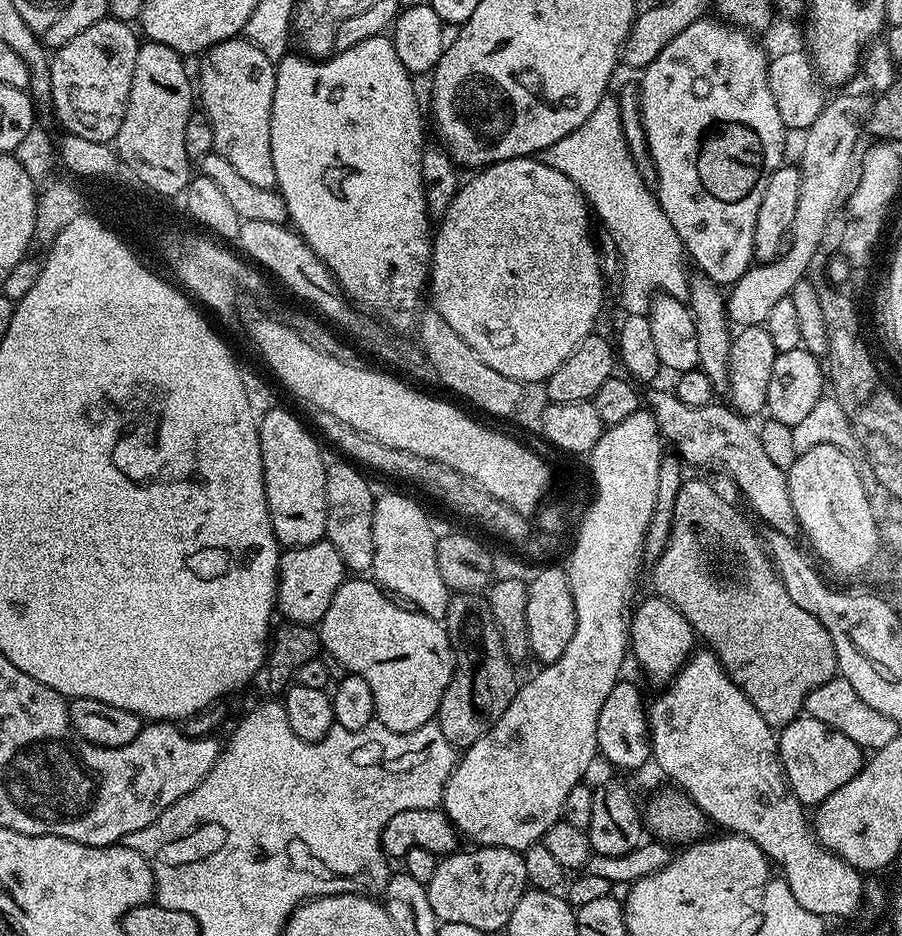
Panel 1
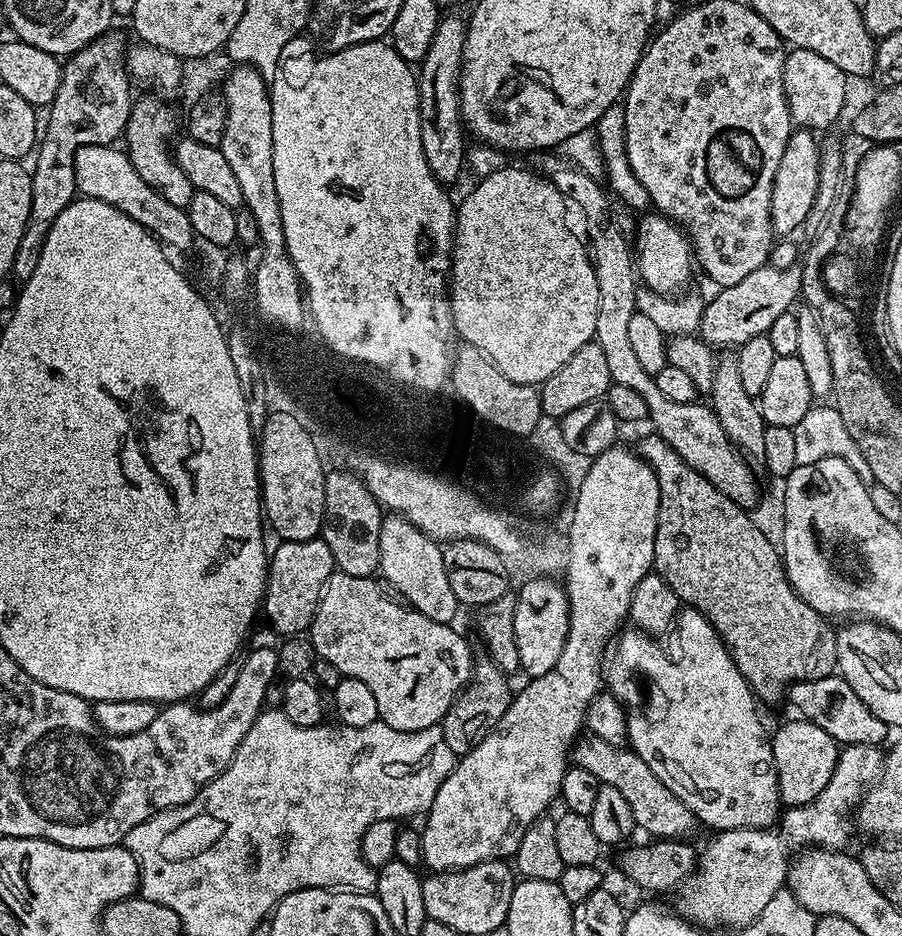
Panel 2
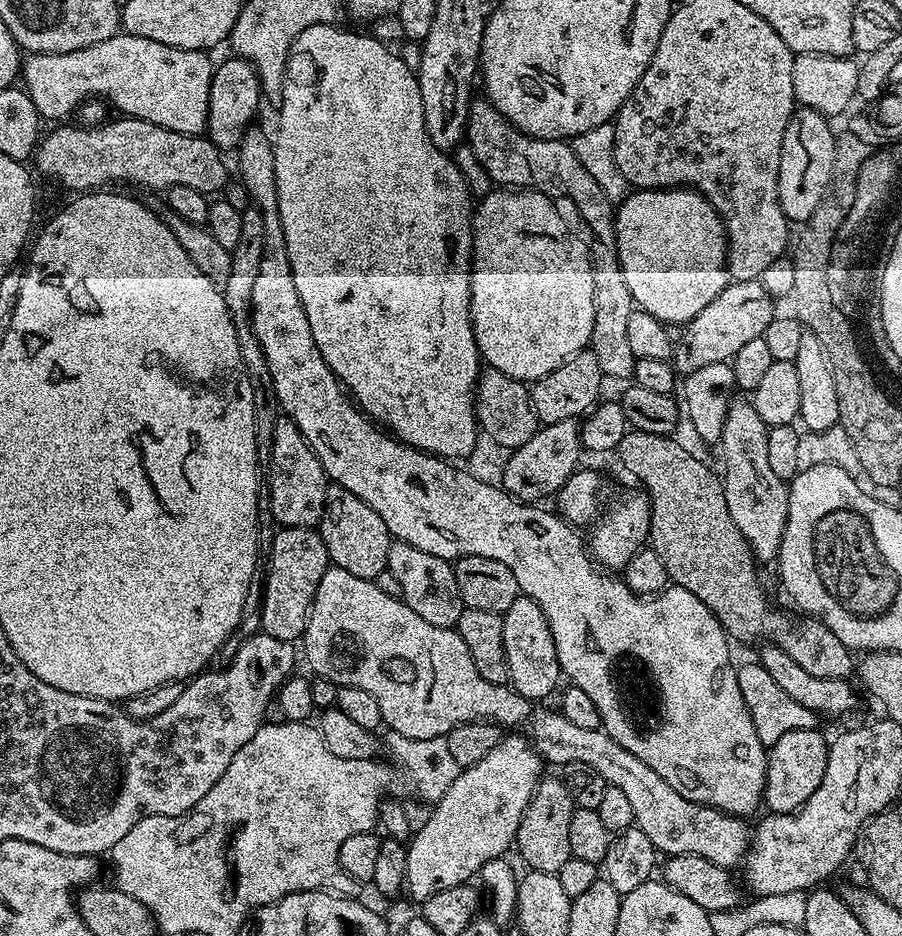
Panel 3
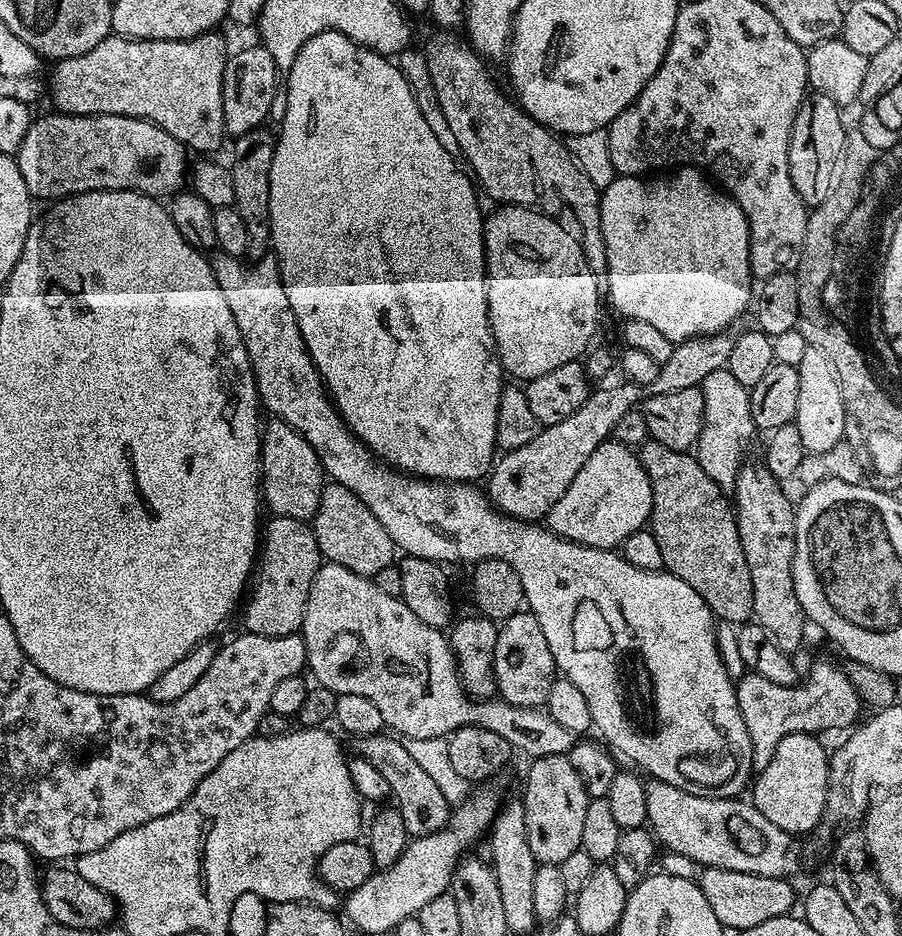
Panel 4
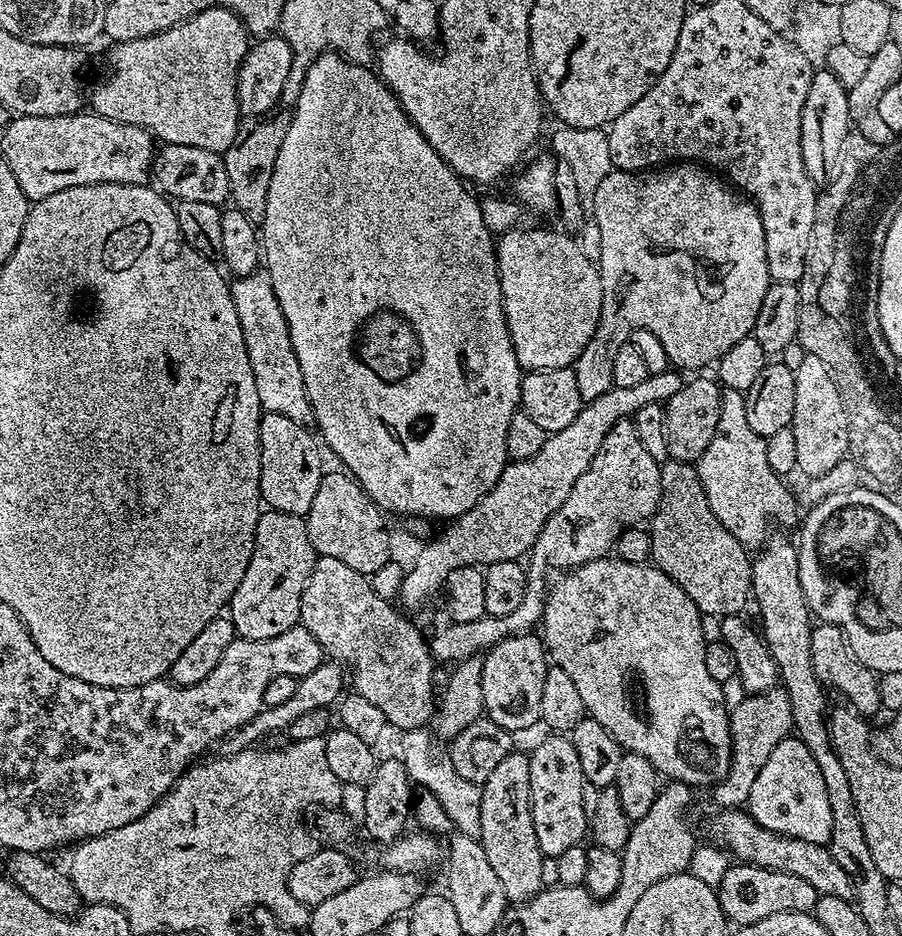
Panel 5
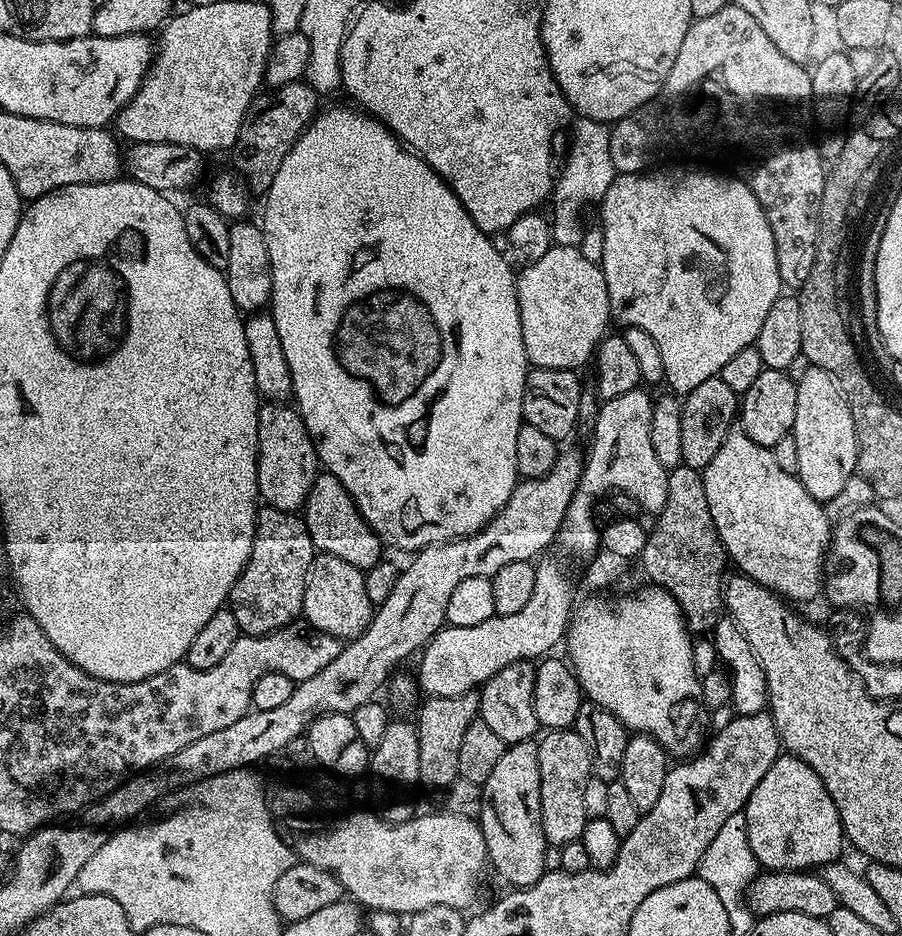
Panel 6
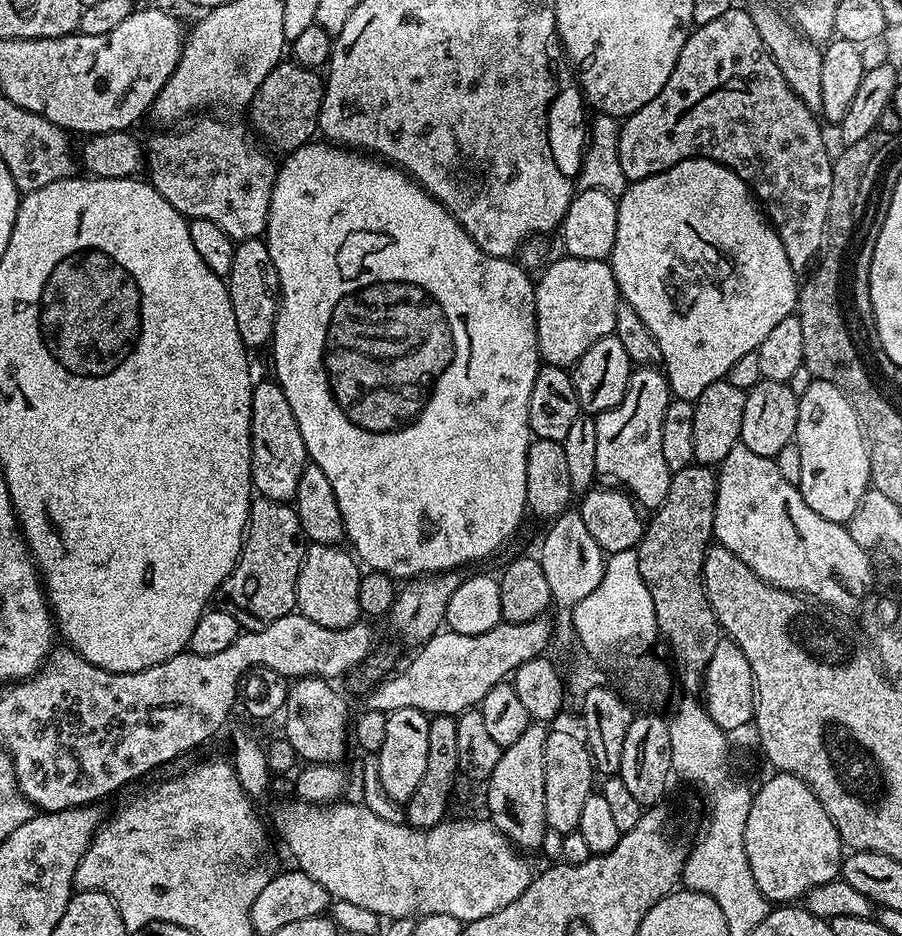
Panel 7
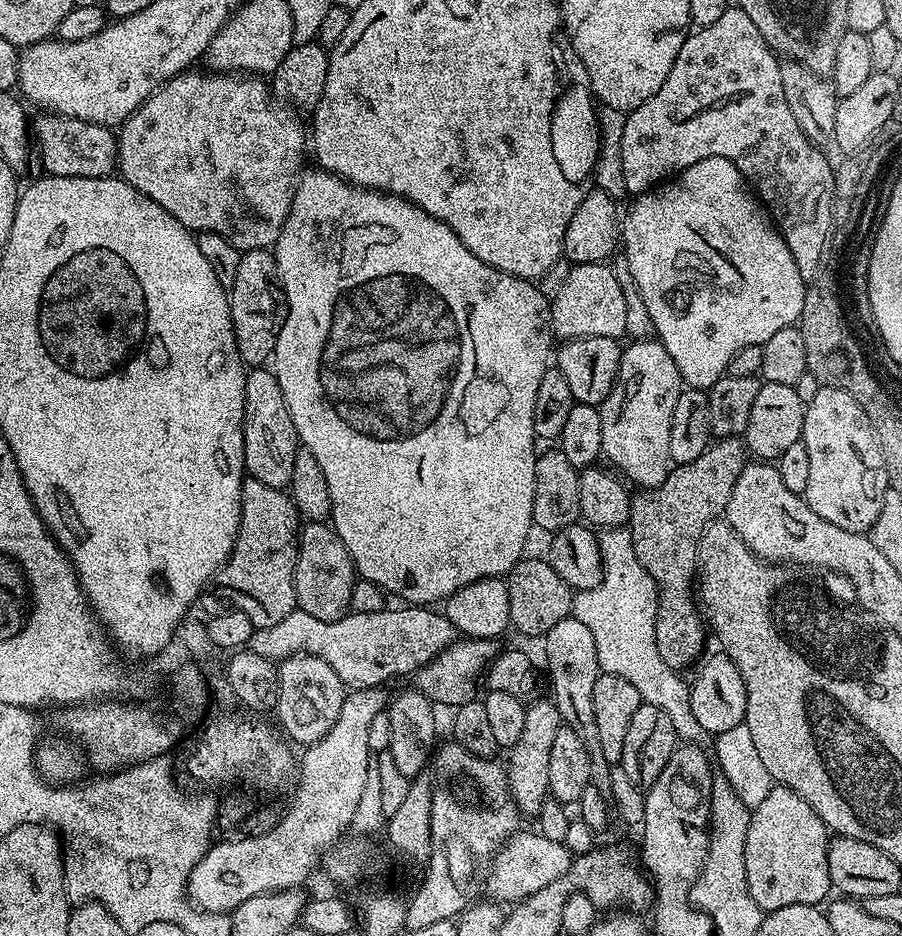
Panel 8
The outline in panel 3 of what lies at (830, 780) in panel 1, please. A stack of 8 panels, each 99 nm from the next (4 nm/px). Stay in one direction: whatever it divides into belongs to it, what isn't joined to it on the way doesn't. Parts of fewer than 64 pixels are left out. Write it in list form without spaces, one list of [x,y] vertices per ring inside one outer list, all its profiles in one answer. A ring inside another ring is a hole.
[[[790,730],[790,734],[782,734],[774,746],[767,749],[768,769],[766,770],[766,786],[764,787],[763,803],[768,804],[767,811],[797,812],[801,806],[818,790],[822,782],[822,774],[826,774],[826,762],[830,744],[820,730]]]

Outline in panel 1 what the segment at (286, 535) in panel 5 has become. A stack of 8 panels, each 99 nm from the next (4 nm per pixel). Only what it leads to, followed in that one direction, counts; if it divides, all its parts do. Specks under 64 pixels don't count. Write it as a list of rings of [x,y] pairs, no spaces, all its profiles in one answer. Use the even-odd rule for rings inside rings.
[[[327,538],[301,548],[284,548],[280,554],[280,569],[276,579],[276,607],[285,621],[294,624],[319,625],[321,618],[330,610],[338,586],[346,579],[346,569],[338,550]]]

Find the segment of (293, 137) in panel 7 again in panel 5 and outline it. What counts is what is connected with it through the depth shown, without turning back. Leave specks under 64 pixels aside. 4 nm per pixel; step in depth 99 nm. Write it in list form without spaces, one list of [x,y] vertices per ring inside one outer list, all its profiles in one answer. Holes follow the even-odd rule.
[[[281,112],[265,113],[247,121],[235,136],[234,142],[223,153],[226,162],[226,172],[231,182],[232,206],[241,210],[250,221],[257,226],[264,221],[266,214],[266,199],[270,190],[270,180],[273,177],[274,163],[277,161],[278,150],[286,138],[289,115]]]

